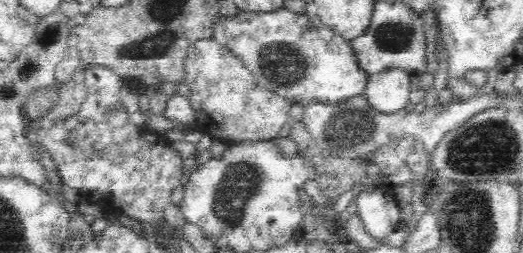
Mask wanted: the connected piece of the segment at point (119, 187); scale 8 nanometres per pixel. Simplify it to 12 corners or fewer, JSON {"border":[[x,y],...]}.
{"border":[[122,77],[87,97],[37,141],[59,178],[158,232],[180,152],[128,121]]}

